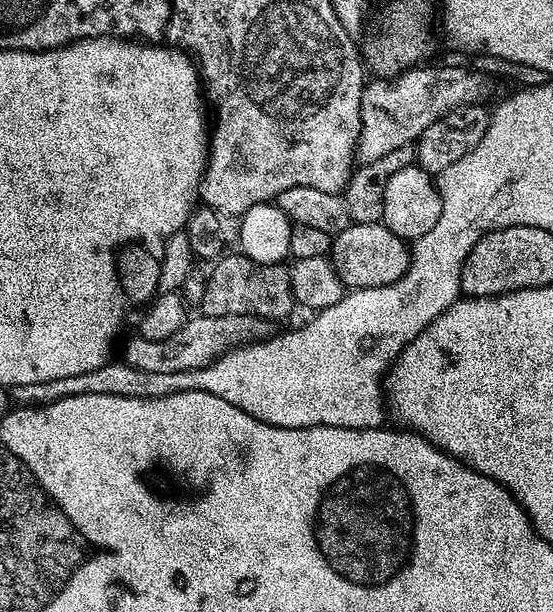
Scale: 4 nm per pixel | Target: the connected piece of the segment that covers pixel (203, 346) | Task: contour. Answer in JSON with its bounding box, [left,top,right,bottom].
[121,313,272,373]

